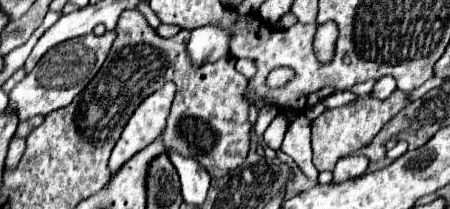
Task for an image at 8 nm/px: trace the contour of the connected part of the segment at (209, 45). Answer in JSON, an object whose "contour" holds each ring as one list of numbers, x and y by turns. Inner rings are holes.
{"contour":[[201,26,191,30,187,54,193,62,193,68,201,68,205,62,217,62,227,54,227,32,215,26]]}

